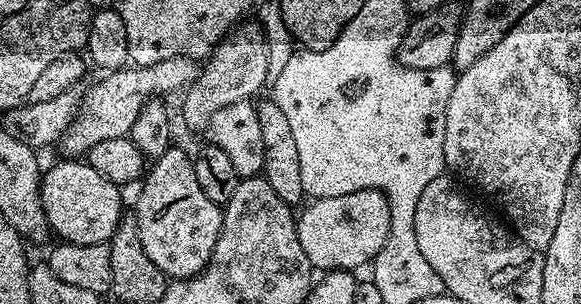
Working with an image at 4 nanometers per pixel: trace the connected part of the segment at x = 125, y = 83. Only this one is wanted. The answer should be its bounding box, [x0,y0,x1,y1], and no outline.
[59,56,199,158]

